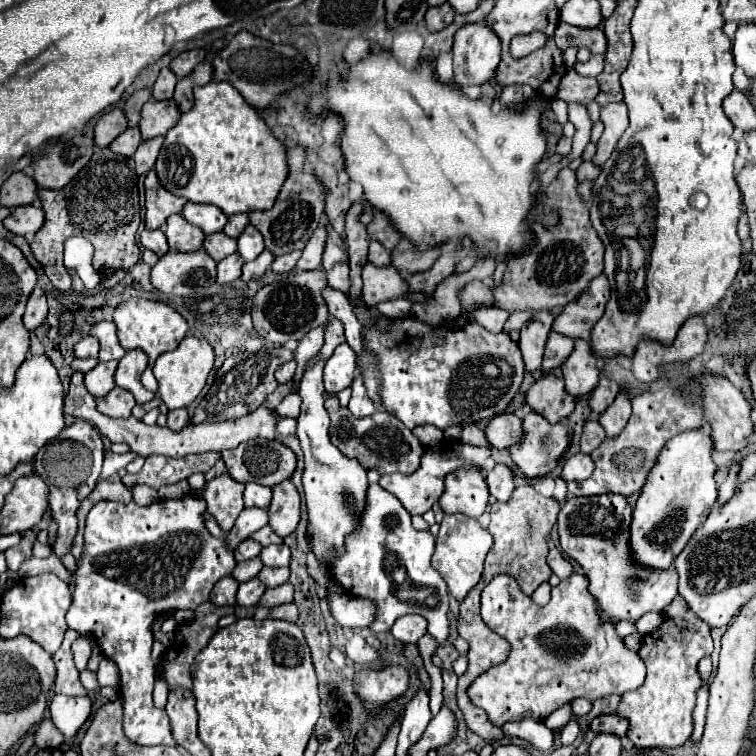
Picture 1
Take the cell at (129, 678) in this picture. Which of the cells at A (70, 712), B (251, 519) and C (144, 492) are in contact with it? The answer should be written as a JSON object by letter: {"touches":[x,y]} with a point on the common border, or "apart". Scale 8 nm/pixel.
{"A":"apart","B":{"touches":[228,547]},"C":{"touches":[145,505]}}

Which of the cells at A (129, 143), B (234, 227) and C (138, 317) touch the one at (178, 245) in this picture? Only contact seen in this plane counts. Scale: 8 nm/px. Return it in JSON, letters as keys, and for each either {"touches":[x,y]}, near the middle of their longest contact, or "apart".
{"A":"apart","B":"apart","C":"apart"}

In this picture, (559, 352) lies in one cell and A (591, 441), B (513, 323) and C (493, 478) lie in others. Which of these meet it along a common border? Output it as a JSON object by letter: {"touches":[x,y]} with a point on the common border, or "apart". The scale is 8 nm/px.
{"A":"apart","B":"apart","C":"apart"}

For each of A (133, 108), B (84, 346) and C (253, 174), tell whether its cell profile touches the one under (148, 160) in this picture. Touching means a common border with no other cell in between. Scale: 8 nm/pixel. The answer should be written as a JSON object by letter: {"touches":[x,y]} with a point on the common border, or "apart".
{"A":"apart","B":"apart","C":{"touches":[158,152]}}

